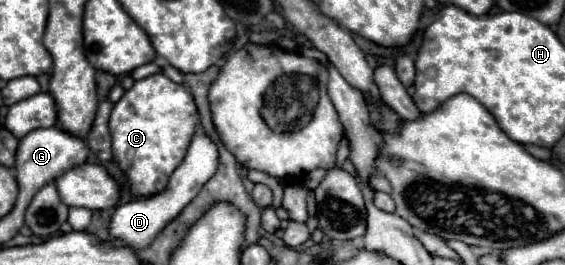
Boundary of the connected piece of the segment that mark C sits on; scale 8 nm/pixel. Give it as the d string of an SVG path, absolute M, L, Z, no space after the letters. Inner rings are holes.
M152 74L124 92L112 108L108 126L112 130L114 158L126 172L132 192L152 196L166 188L170 174L182 162L198 126L198 110L186 86L172 82L164 74Z

